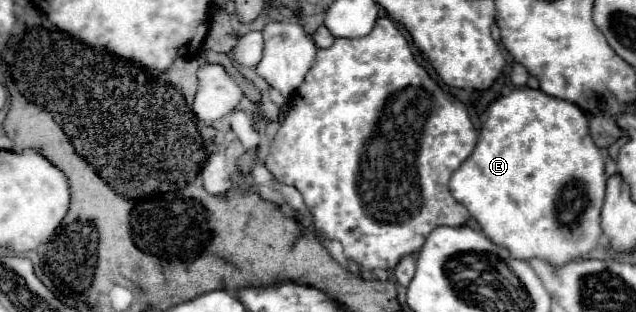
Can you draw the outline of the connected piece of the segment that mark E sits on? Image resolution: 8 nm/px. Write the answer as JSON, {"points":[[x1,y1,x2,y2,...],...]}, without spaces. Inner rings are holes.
{"points":[[520,87,506,97,498,97,488,107,488,121,480,129,480,139,474,153,452,173,450,191,458,203,476,219,482,233,498,247,506,249,514,259,530,261,534,257,562,267,564,263,588,255,602,239,600,209,604,203,606,173,604,155,588,135,586,113,562,99,548,97,542,91],[562,197,576,197,580,219,570,225,558,221,556,203]]}

